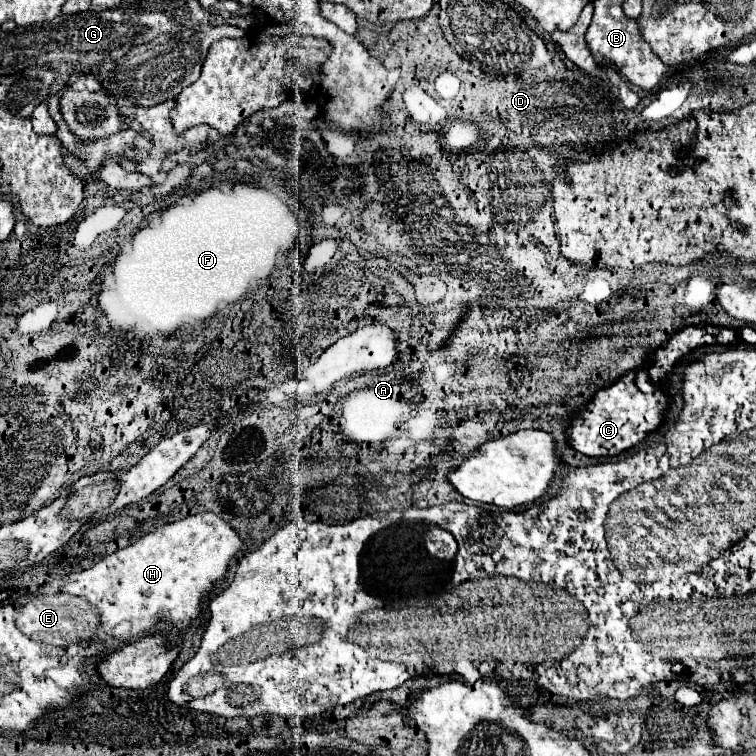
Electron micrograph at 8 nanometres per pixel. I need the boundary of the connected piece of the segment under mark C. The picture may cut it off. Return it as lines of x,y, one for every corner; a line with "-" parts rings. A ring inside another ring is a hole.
632,372
622,376
622,380
614,382
606,390
600,390
594,400
580,410
580,414
572,420
572,428
568,428
568,440
572,448
588,456
618,456
662,426
664,414
670,408
670,394
662,390
644,394
636,386
634,376
636,374

